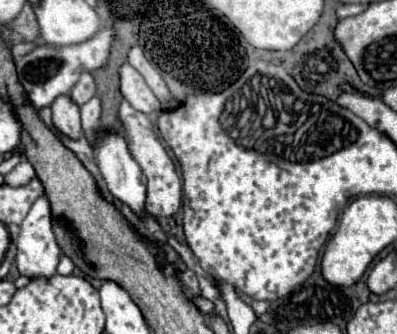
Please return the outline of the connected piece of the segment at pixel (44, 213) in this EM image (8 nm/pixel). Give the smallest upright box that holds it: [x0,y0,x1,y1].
[16,195,60,279]

